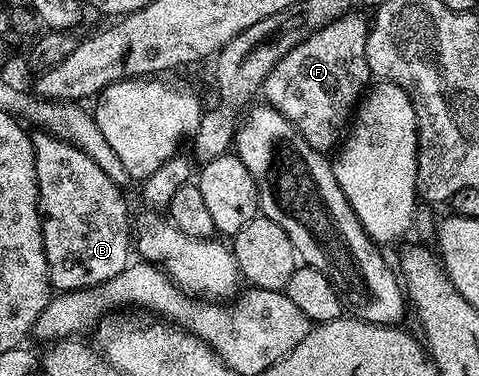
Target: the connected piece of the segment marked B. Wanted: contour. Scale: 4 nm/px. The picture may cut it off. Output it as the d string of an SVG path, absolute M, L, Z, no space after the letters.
M46 133L36 134L33 142L39 190L39 218L43 220L45 261L52 288L62 293L100 287L126 269L129 262L127 254L132 254L133 251L133 223L130 218L127 220L127 203L119 192L122 191L120 184L114 183L109 173L105 173L101 170L101 165L93 161L93 157L89 157L72 143Z

